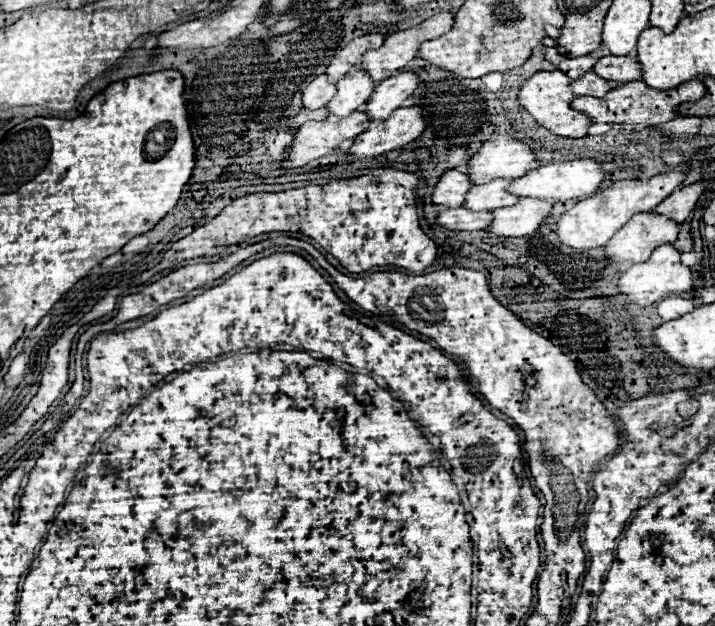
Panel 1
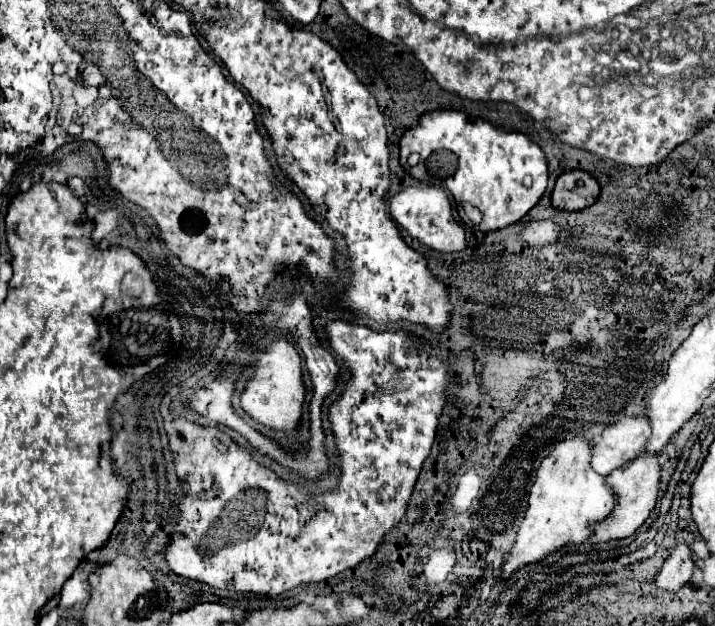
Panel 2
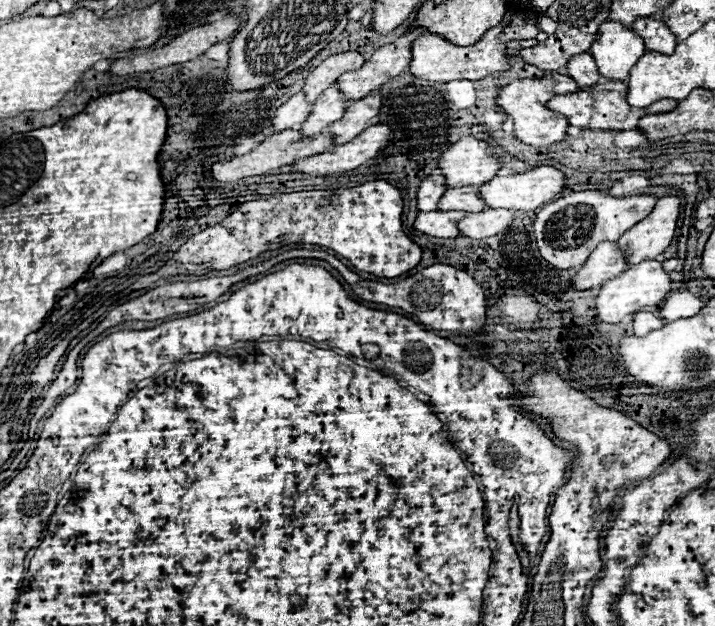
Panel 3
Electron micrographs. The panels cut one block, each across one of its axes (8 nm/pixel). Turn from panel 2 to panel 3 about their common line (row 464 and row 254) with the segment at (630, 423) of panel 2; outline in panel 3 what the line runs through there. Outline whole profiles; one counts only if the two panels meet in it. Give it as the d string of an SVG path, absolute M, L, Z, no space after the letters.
M602 242L588 258L588 262L572 276L574 290L590 290L602 286L626 270L626 258L614 242Z

